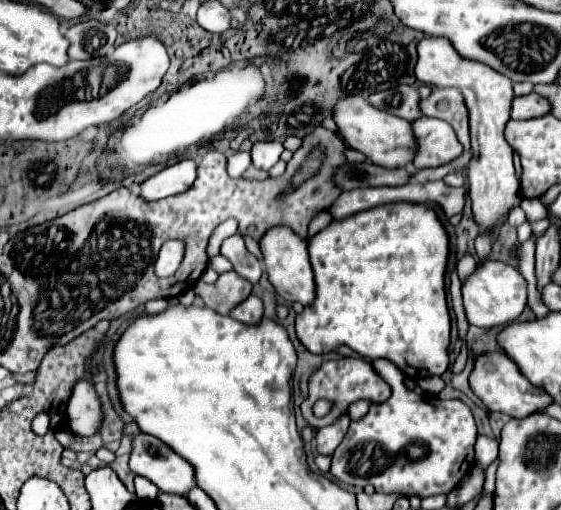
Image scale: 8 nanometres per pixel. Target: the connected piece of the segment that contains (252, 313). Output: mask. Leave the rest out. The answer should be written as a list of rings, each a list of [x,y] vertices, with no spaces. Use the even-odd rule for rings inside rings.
[[[249,296],[245,298],[243,302],[239,302],[231,314],[231,318],[237,318],[245,324],[253,324],[253,322],[259,322],[261,316],[263,316],[263,302],[257,298],[257,296]]]

